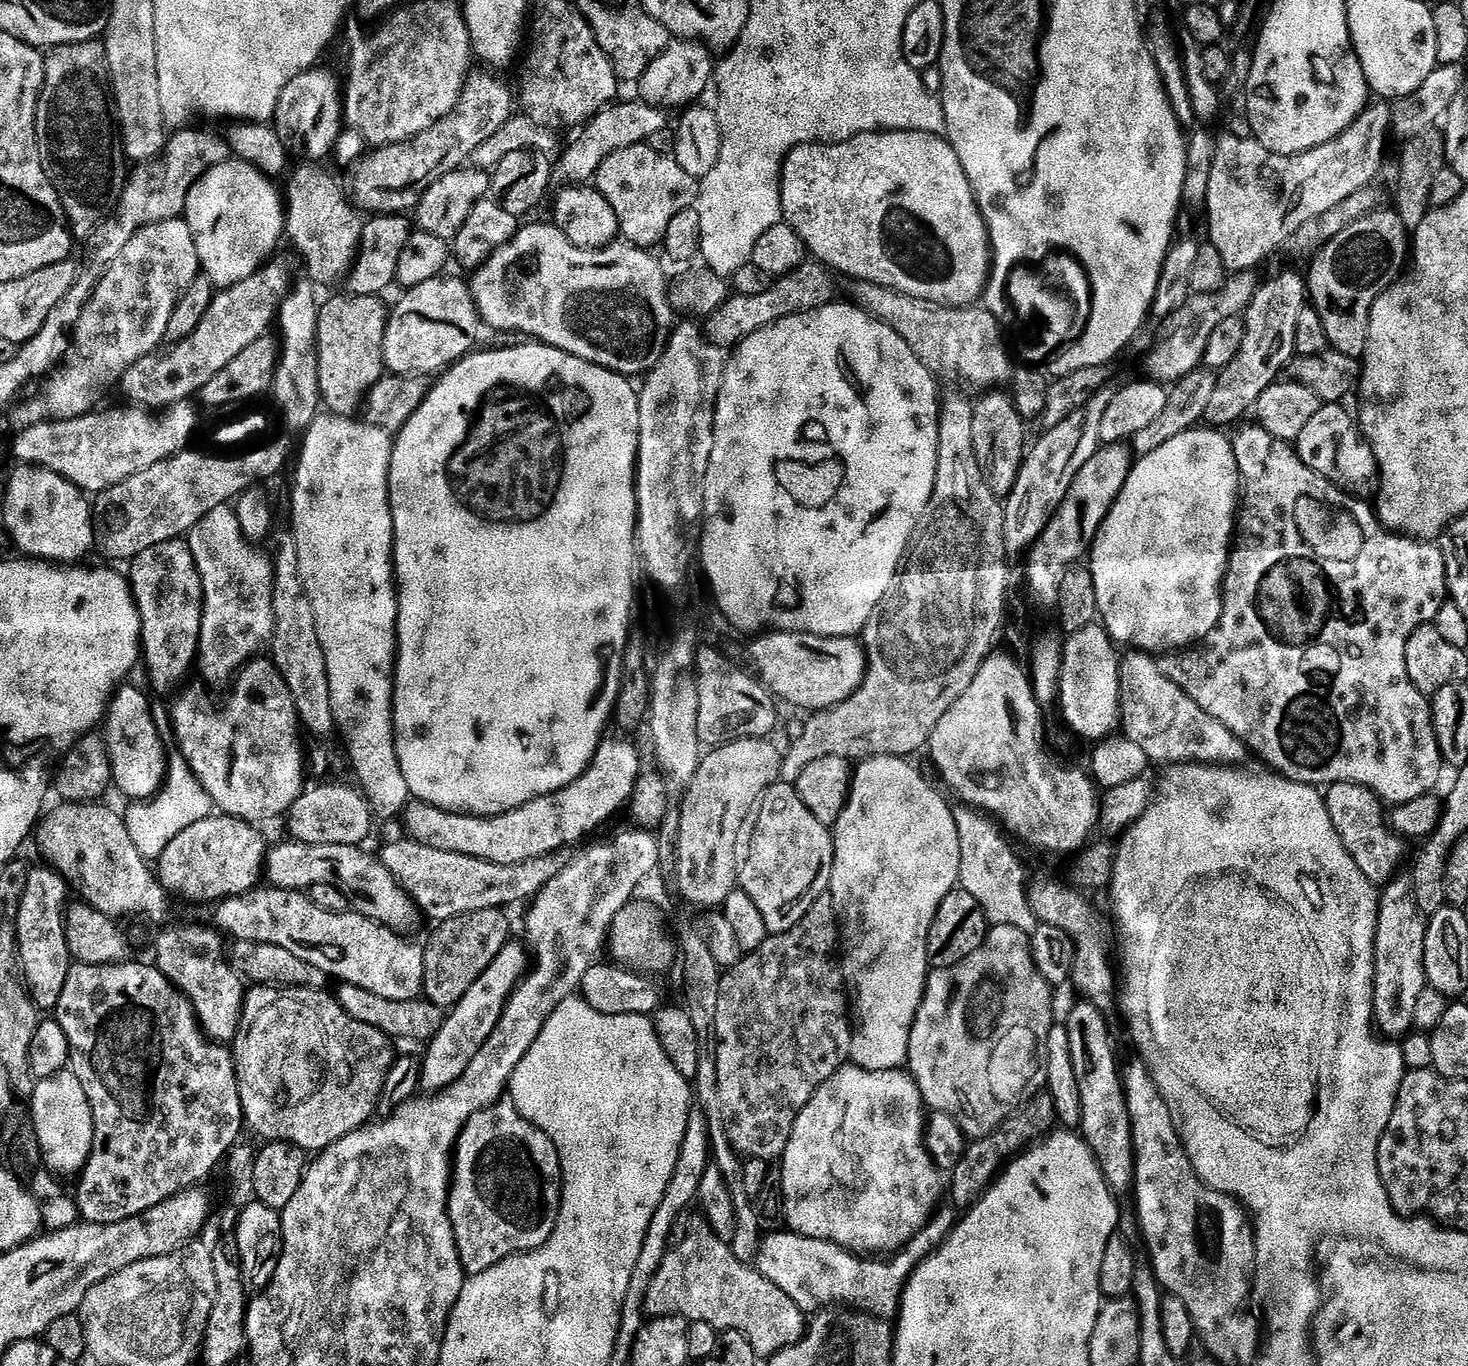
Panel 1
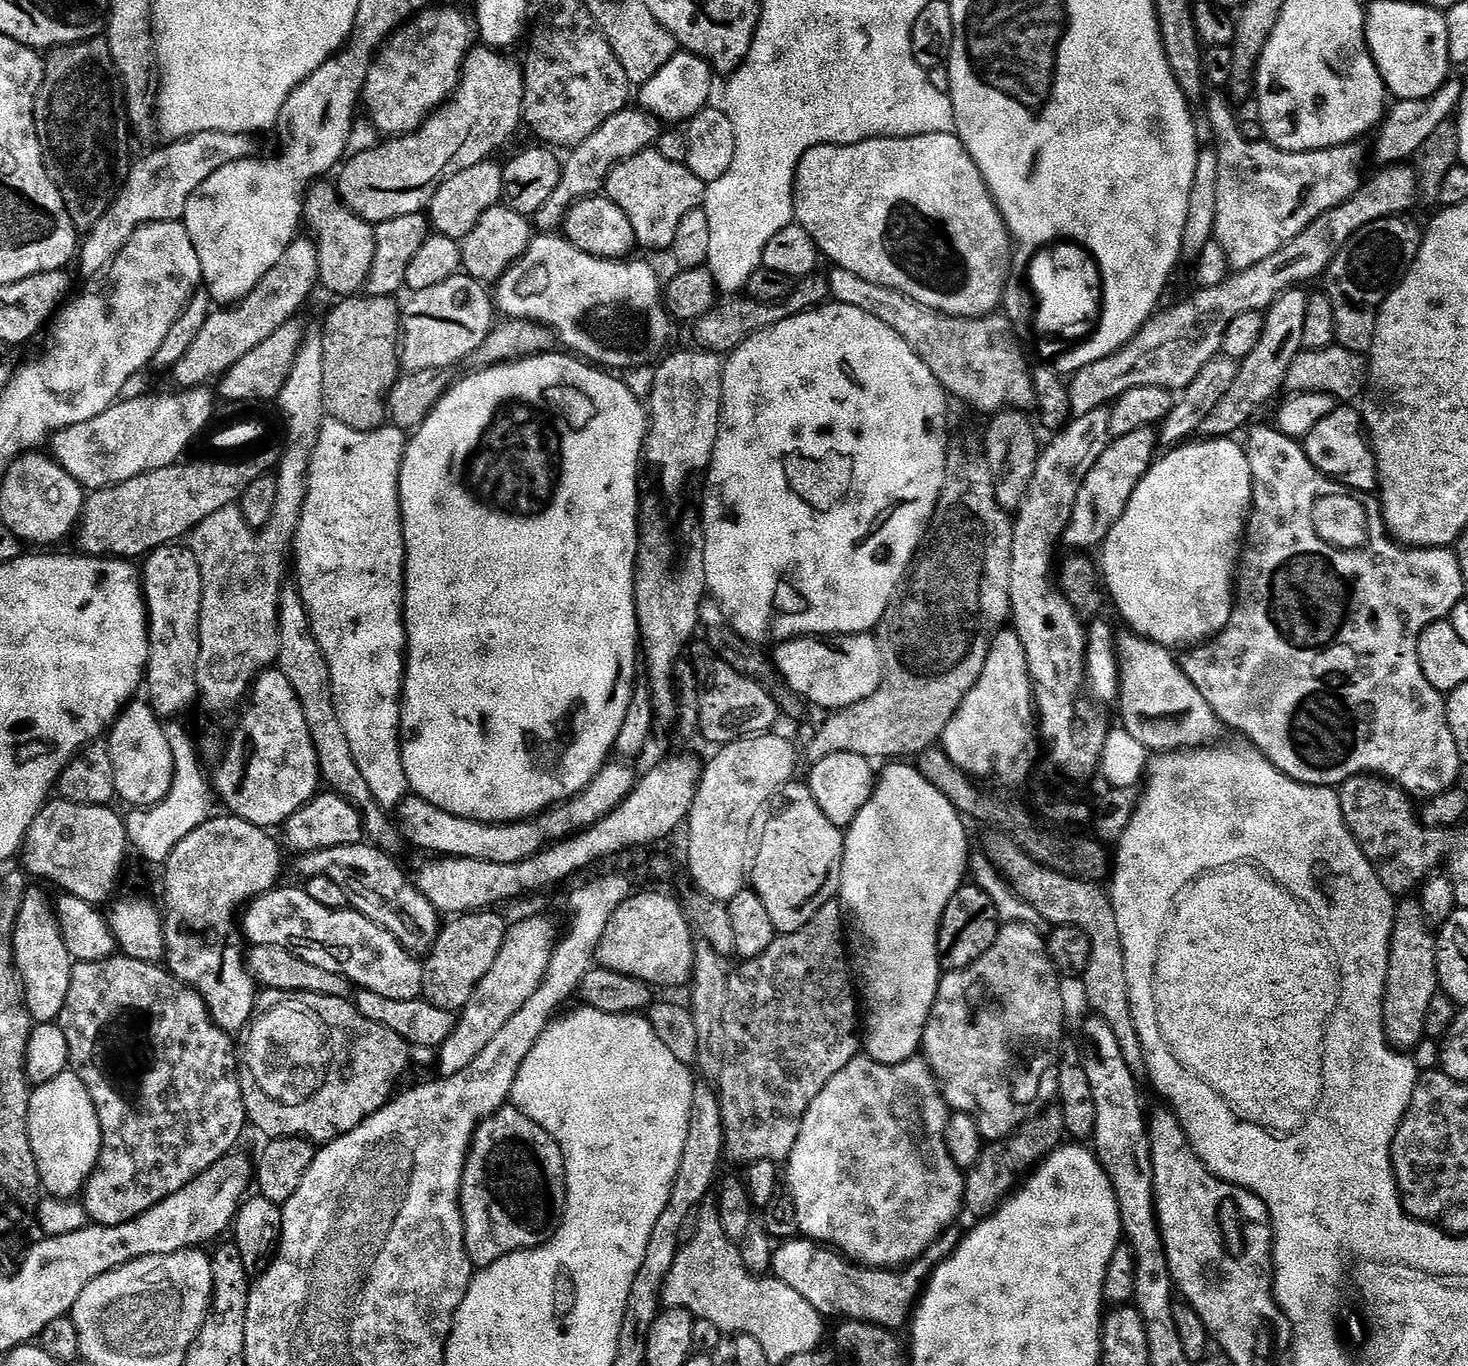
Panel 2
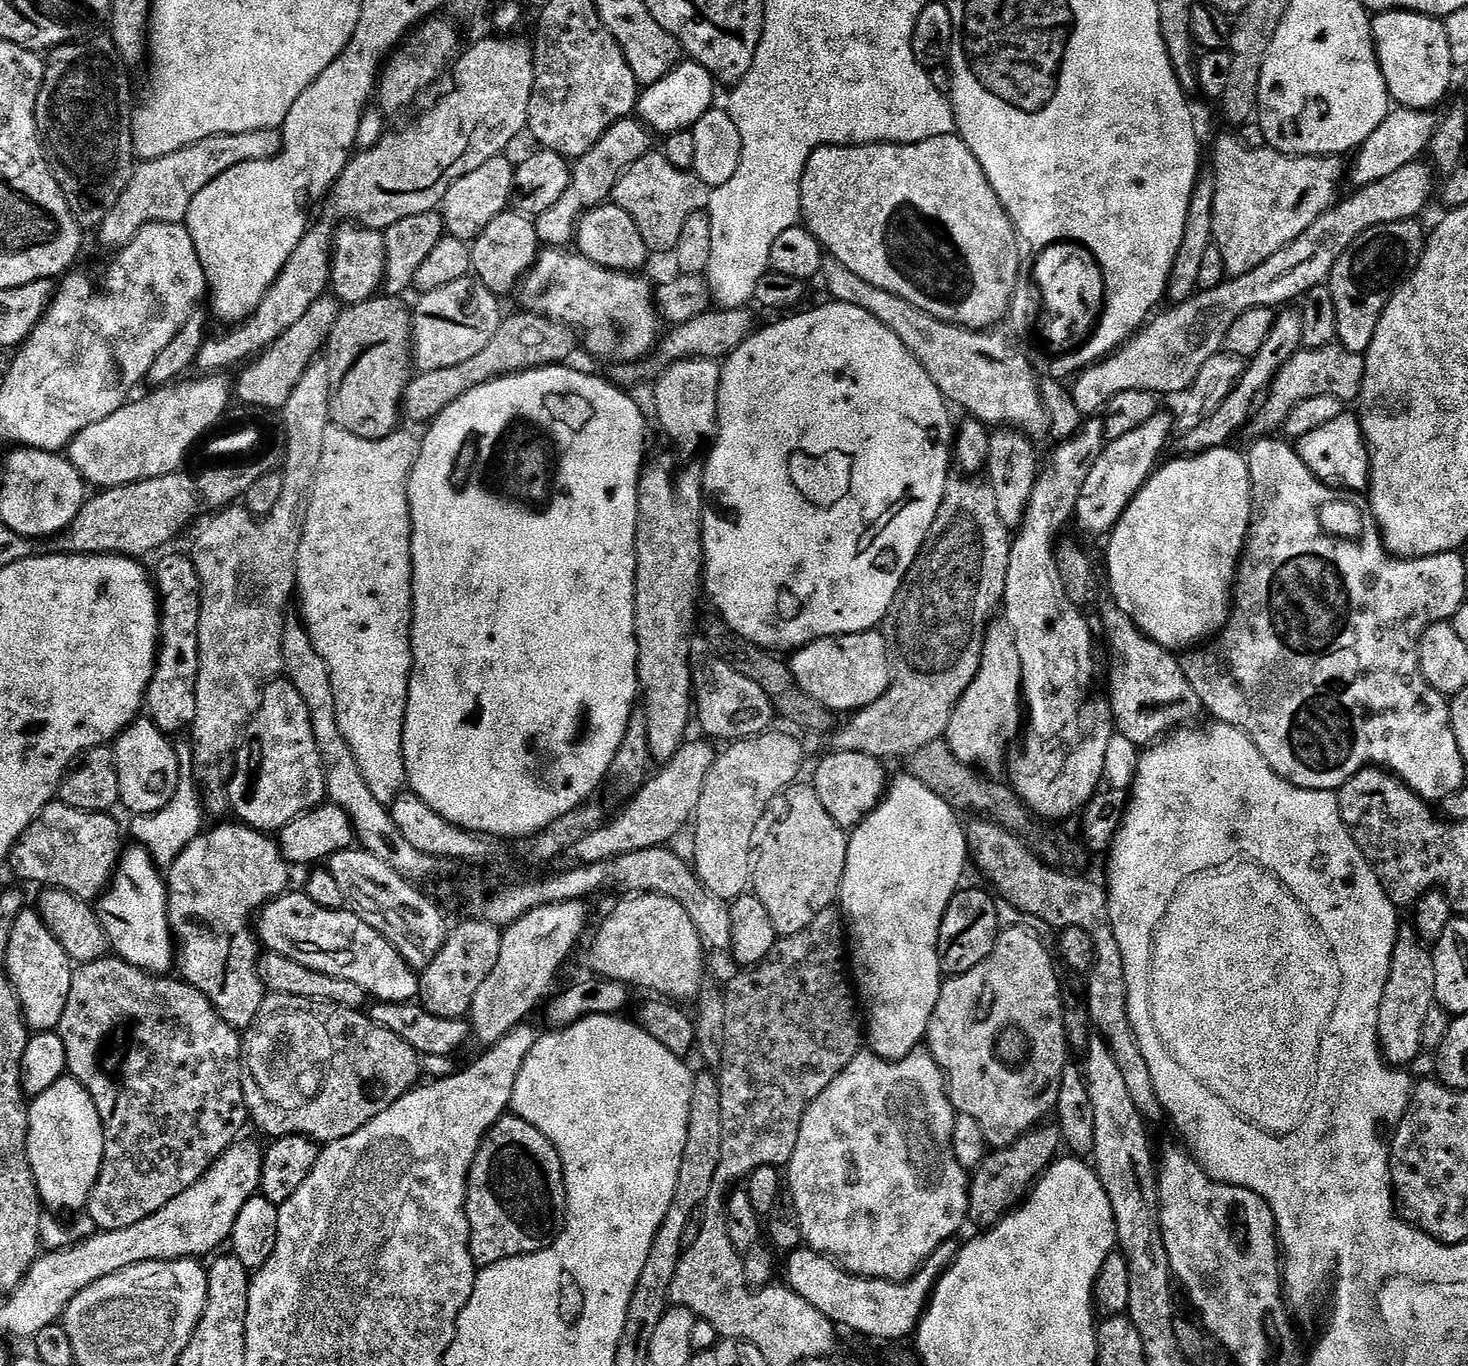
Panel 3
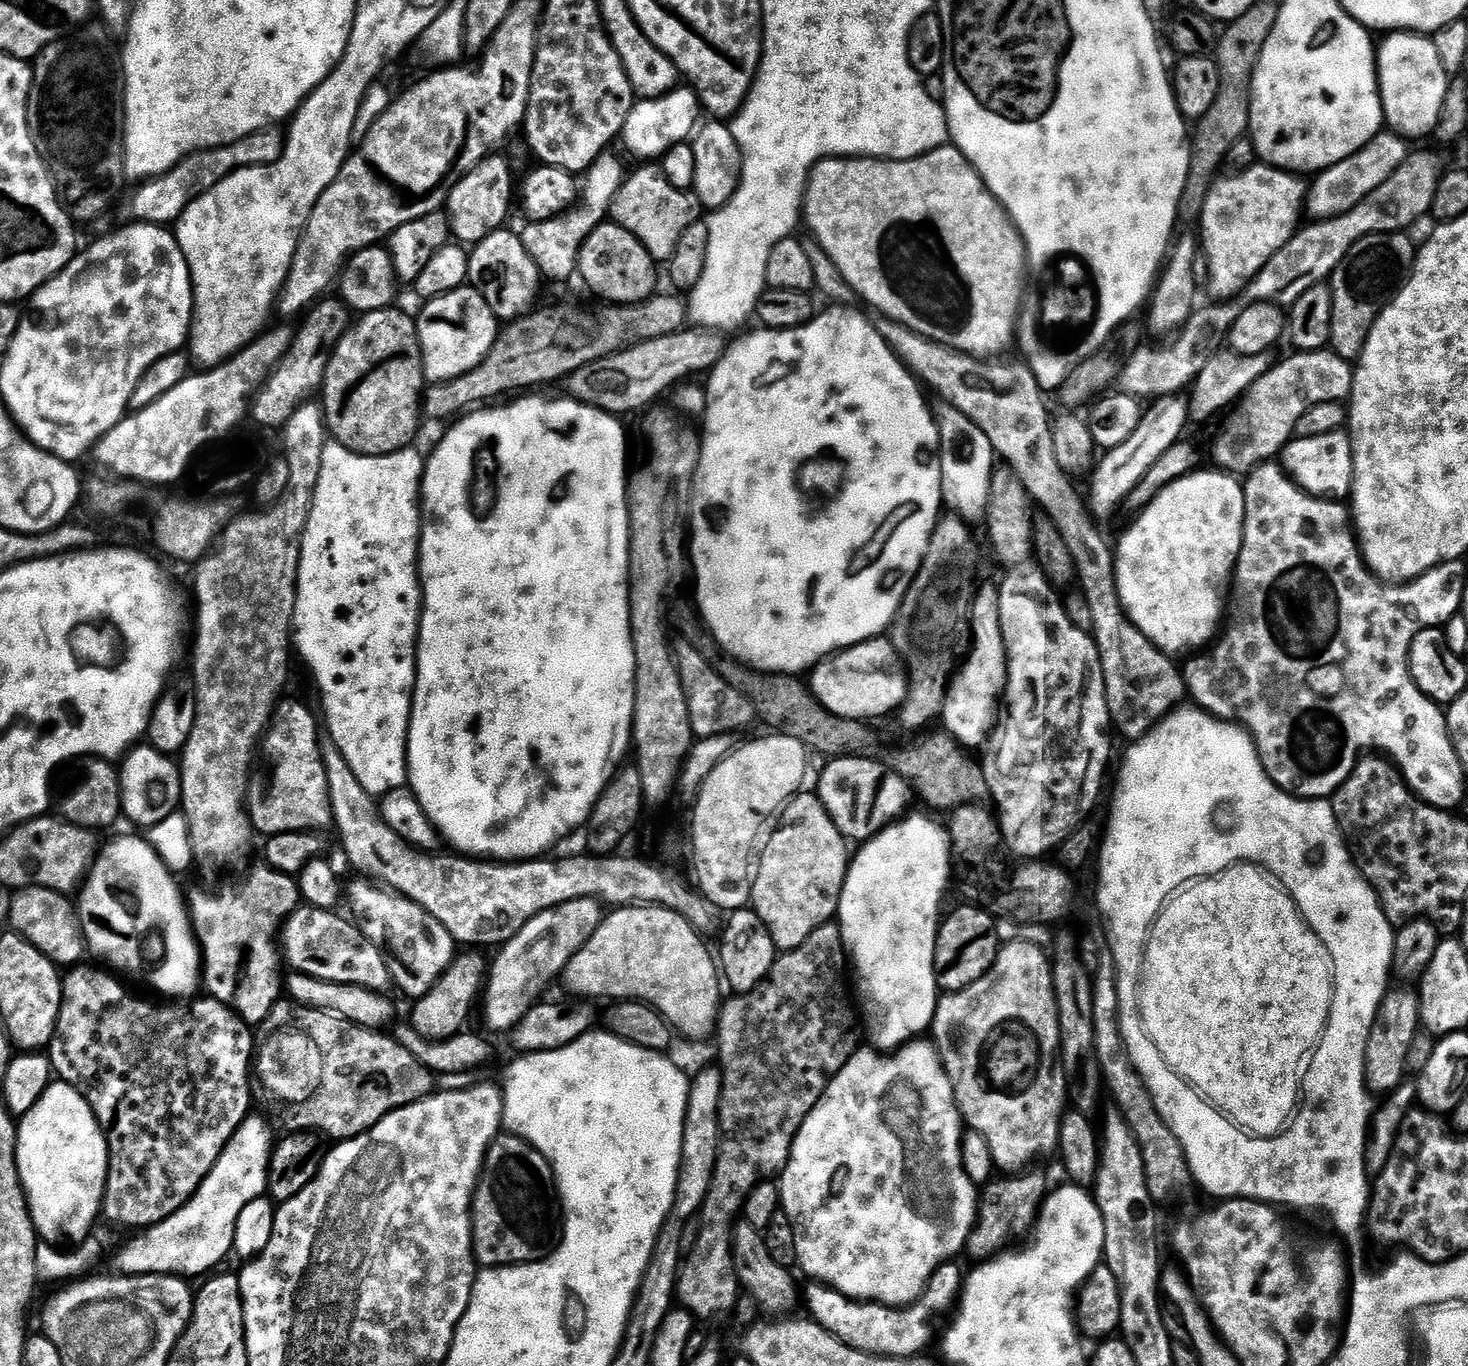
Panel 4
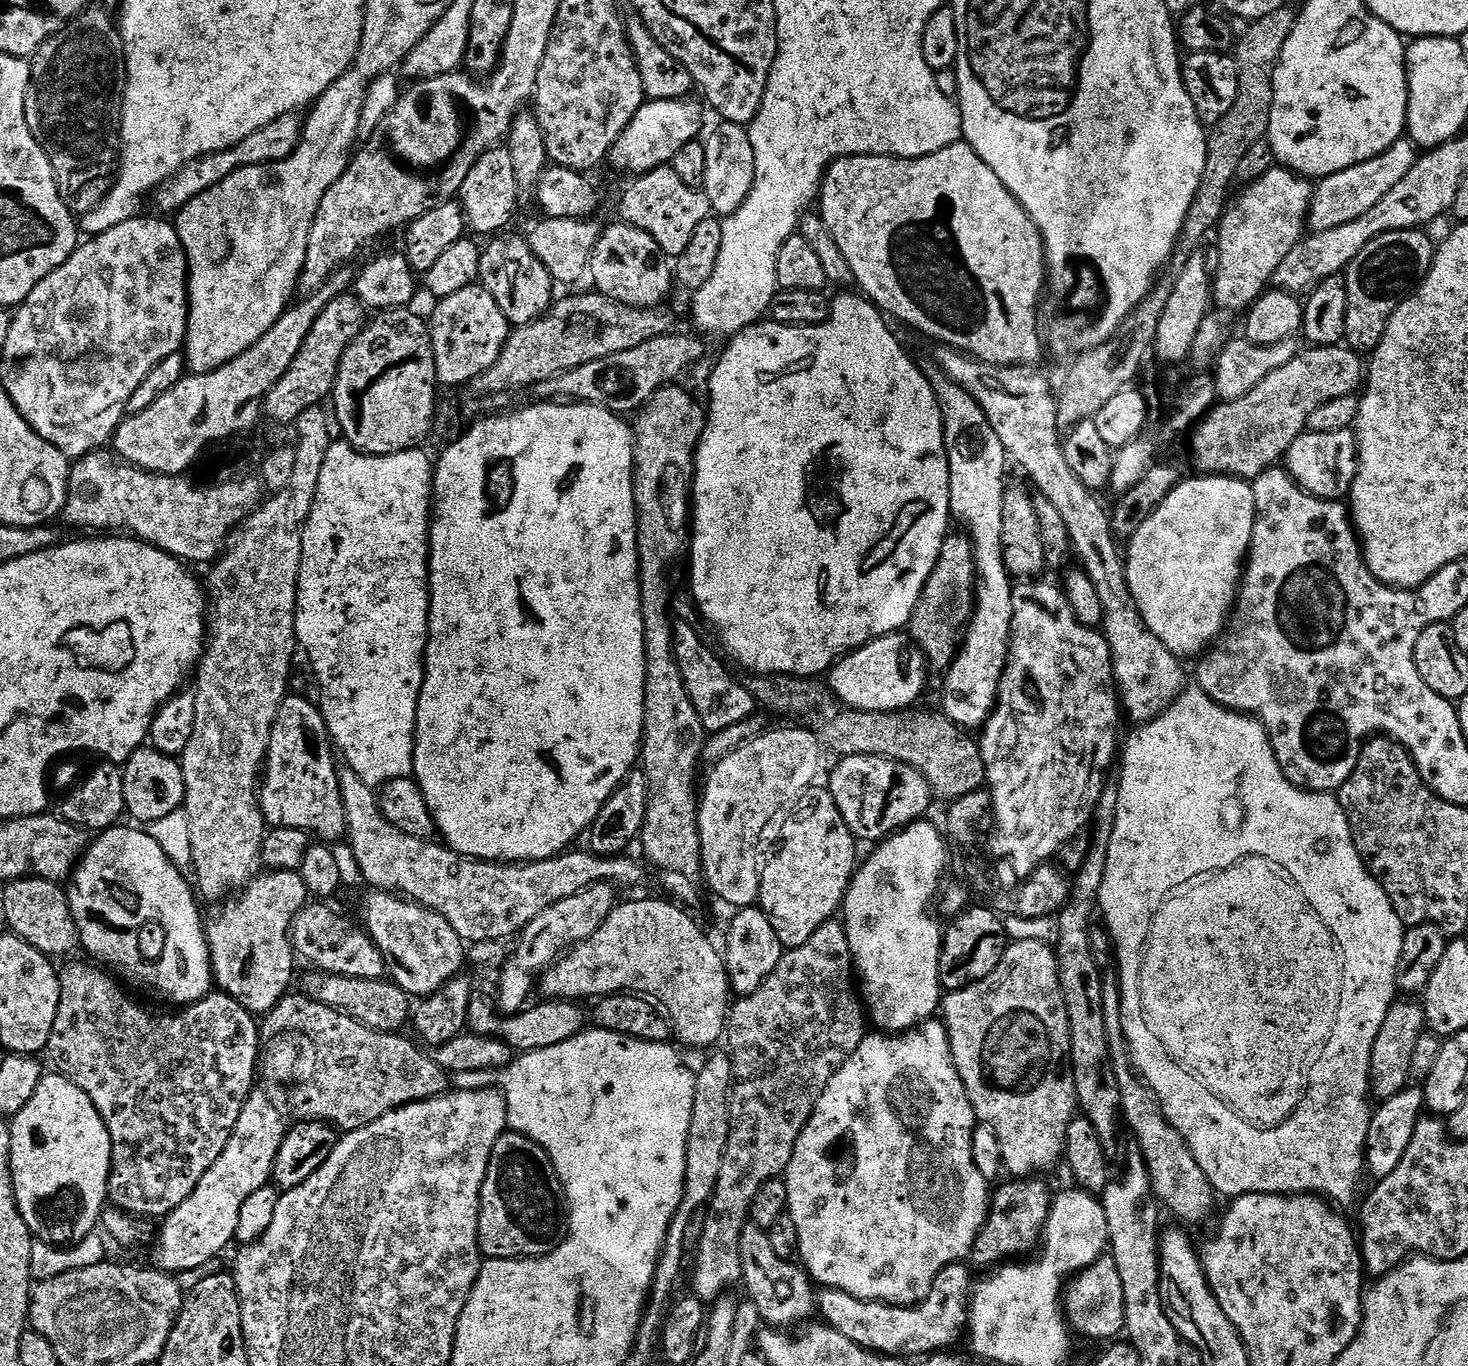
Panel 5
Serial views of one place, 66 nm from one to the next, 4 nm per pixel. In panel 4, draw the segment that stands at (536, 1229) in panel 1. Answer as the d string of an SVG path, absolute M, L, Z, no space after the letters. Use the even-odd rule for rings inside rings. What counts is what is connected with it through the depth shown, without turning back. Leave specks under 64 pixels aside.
M520 1134L497 1136L484 1156L484 1171L472 1198L472 1249L476 1251L477 1261L481 1265L487 1260L500 1260L504 1265L527 1264L529 1260L547 1257L563 1237L564 1213L551 1160L547 1160L535 1144Z

